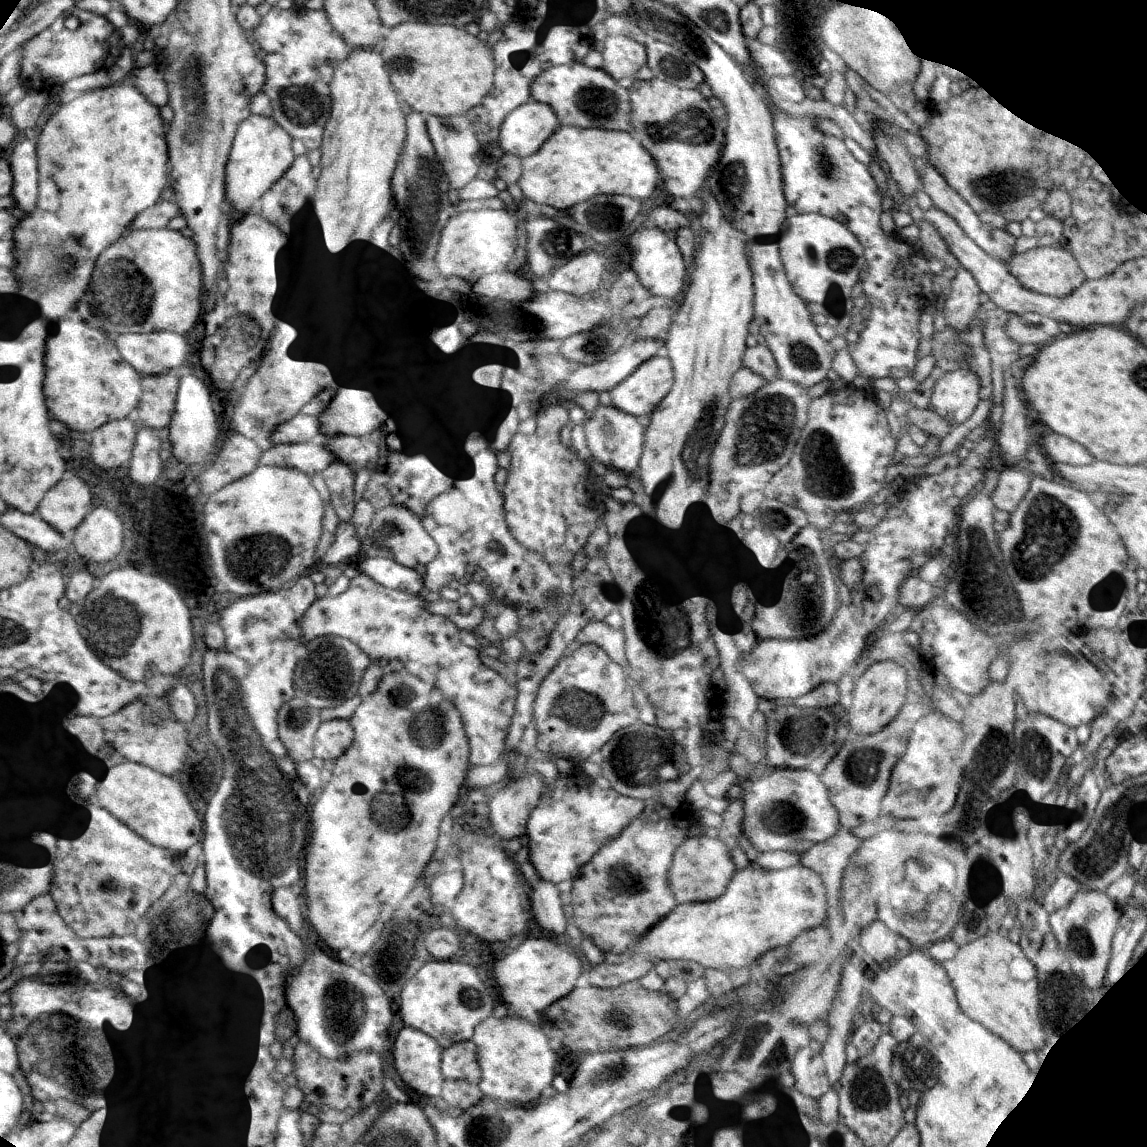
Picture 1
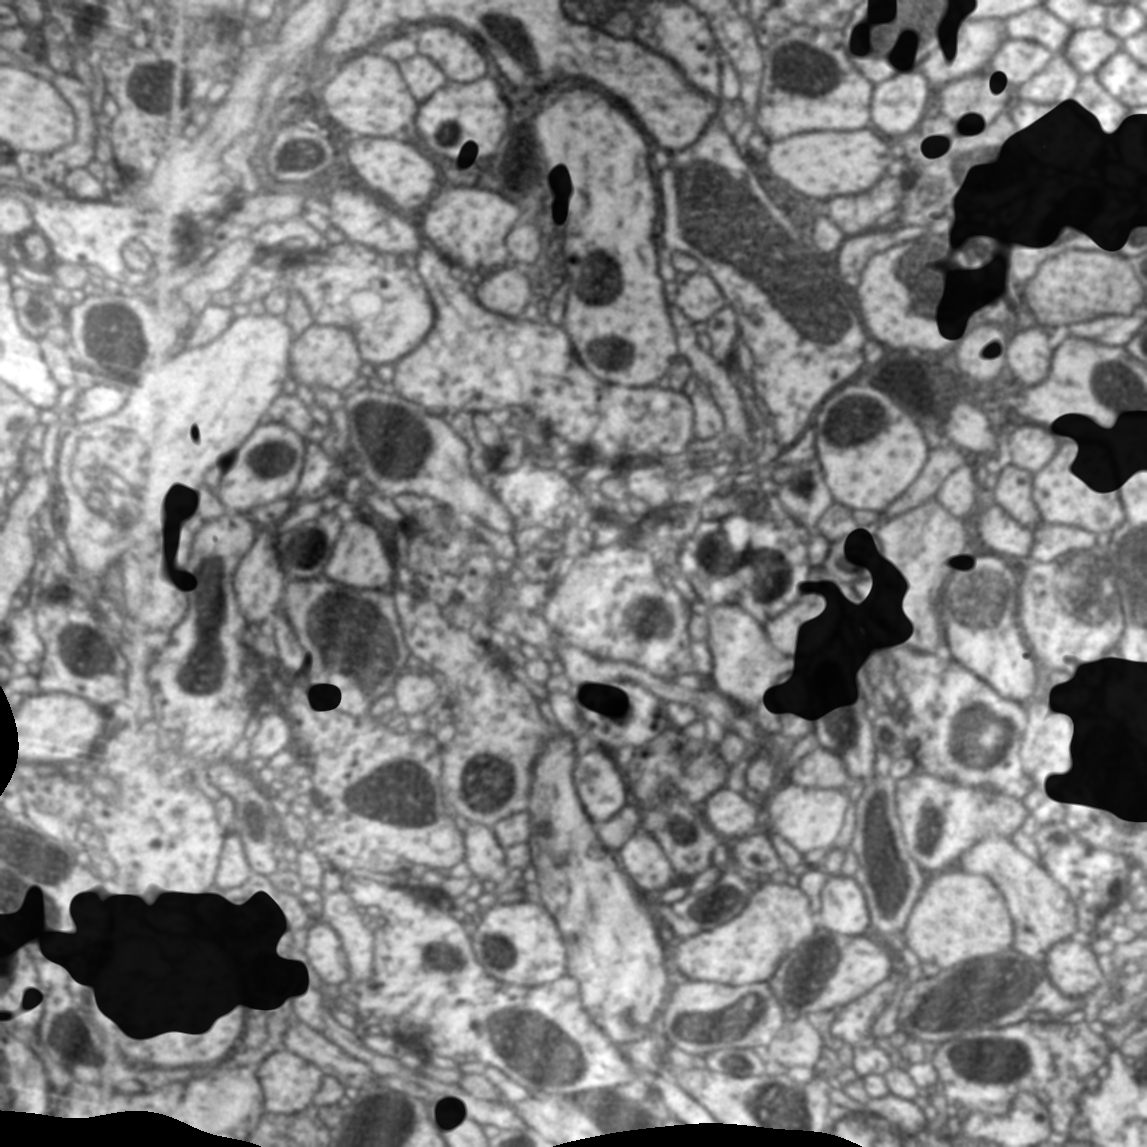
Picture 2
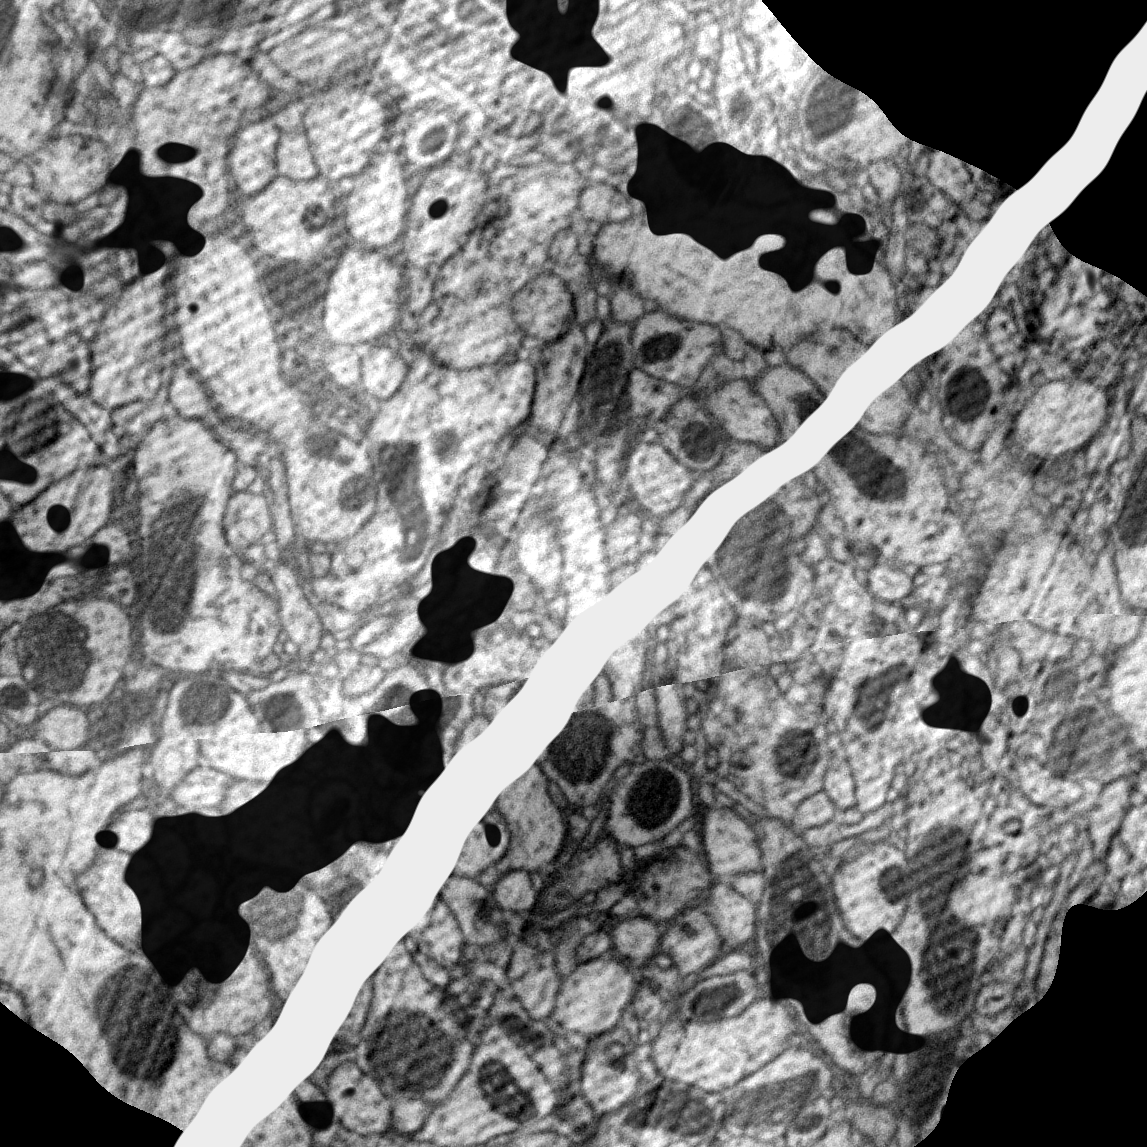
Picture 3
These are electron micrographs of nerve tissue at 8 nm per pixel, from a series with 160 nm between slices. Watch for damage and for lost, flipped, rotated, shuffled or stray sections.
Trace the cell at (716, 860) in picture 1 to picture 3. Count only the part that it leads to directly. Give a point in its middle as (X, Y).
(544, 307)

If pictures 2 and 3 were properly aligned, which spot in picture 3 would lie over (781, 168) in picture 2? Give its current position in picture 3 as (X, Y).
(107, 482)

